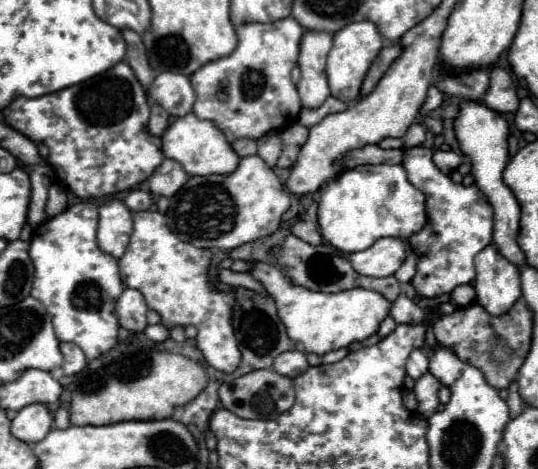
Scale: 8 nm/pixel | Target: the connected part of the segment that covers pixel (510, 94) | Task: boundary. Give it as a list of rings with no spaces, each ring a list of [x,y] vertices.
[[[489,68],[489,76],[491,76],[491,86],[483,98],[487,108],[499,114],[515,112],[519,106],[519,98],[513,86],[513,76],[503,68]]]

